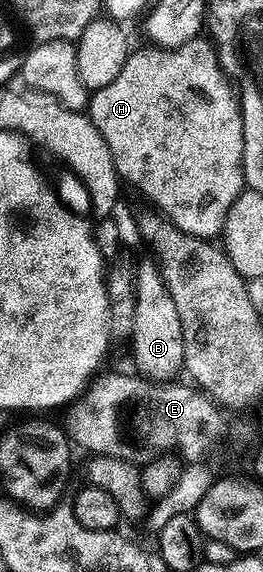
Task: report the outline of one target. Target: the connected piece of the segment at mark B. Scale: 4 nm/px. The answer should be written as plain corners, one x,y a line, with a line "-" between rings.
156,264
136,266
135,288
133,291
133,341
132,368
144,380
150,383
169,383
178,372
182,372
185,364
183,355
183,331
179,327
179,313
175,311
175,303
161,279

